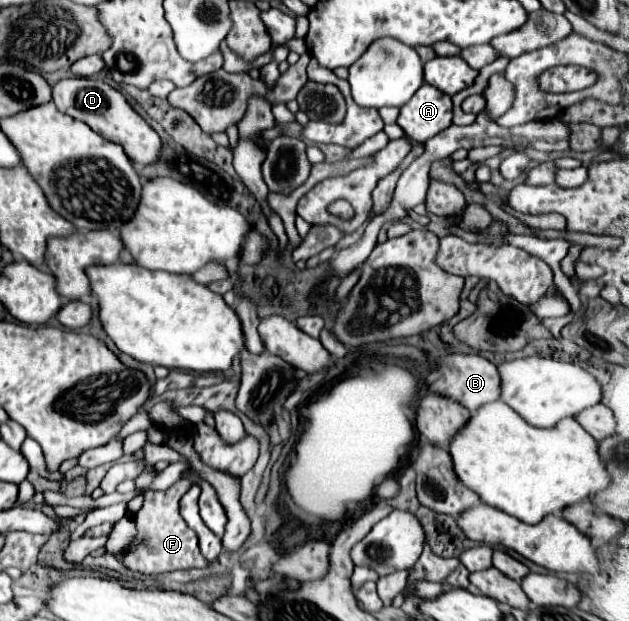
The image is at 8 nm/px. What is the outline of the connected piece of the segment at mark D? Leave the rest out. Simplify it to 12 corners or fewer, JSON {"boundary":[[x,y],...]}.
{"boundary":[[60,80],[52,100],[120,144],[136,166],[158,162],[160,136],[120,90]]}

